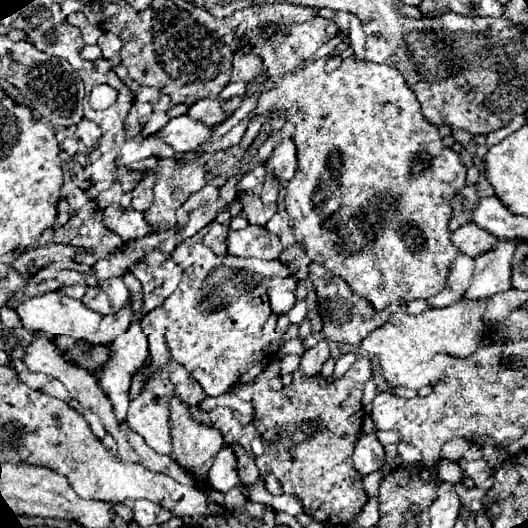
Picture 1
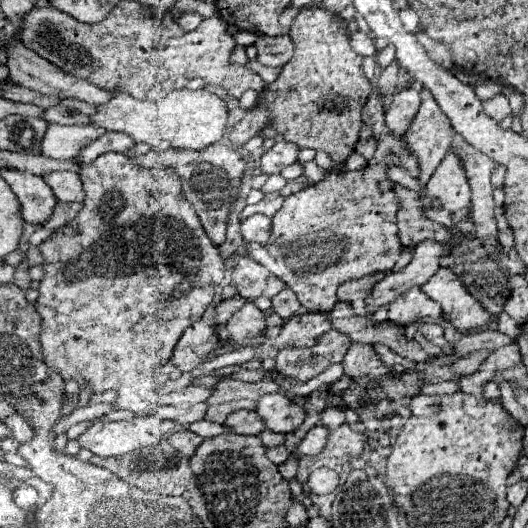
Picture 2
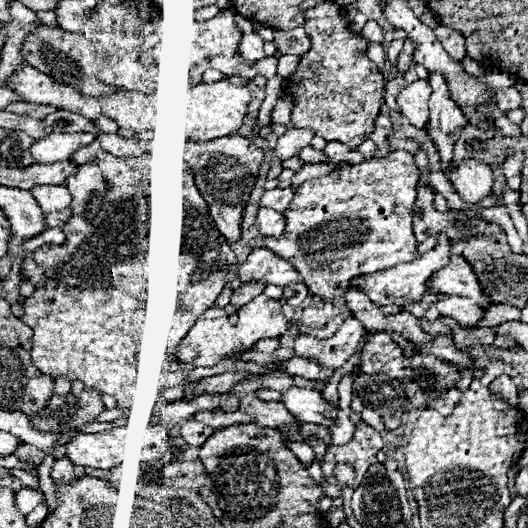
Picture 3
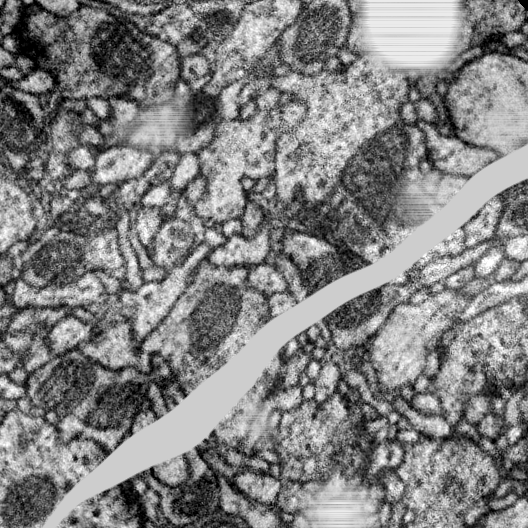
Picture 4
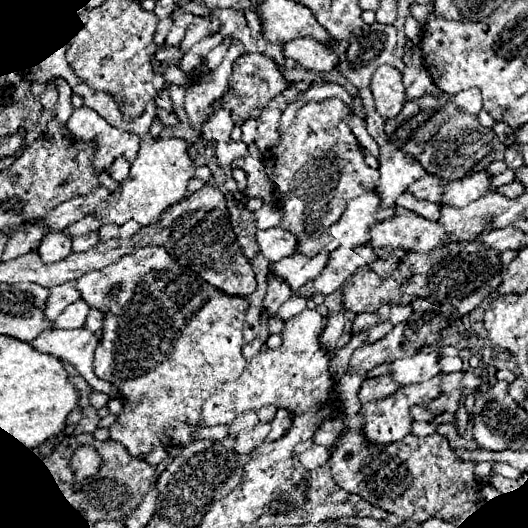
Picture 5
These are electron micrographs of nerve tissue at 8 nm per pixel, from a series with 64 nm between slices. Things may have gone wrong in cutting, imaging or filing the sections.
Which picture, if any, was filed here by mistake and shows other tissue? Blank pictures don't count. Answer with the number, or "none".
none

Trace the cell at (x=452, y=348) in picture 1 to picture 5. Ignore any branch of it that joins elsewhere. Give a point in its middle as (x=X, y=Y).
(x=160, y=177)

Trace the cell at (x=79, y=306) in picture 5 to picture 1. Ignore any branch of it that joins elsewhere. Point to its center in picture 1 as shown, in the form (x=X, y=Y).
(x=469, y=240)

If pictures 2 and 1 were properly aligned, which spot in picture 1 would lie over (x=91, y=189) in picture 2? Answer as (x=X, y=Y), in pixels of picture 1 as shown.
(x=441, y=249)

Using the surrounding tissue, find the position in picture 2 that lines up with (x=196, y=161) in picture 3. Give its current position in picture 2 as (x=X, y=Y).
(x=185, y=171)

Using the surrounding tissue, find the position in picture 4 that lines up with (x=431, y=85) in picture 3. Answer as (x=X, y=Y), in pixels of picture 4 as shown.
(x=264, y=513)

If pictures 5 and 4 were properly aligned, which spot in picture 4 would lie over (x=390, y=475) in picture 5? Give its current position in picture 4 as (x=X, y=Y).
(x=111, y=55)

